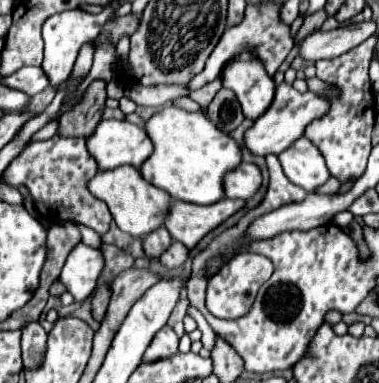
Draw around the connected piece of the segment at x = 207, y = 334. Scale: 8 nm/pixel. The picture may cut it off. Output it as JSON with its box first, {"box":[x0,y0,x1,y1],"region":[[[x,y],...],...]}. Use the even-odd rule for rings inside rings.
{"box":[188,306,214,350],"region":[[[188,306],[188,316],[192,316],[192,318],[196,320],[198,328],[202,330],[202,344],[204,344],[204,348],[206,348],[206,350],[212,350],[212,346],[214,346],[214,330],[212,330],[210,324],[206,322],[206,318],[204,318],[194,306]]]}

